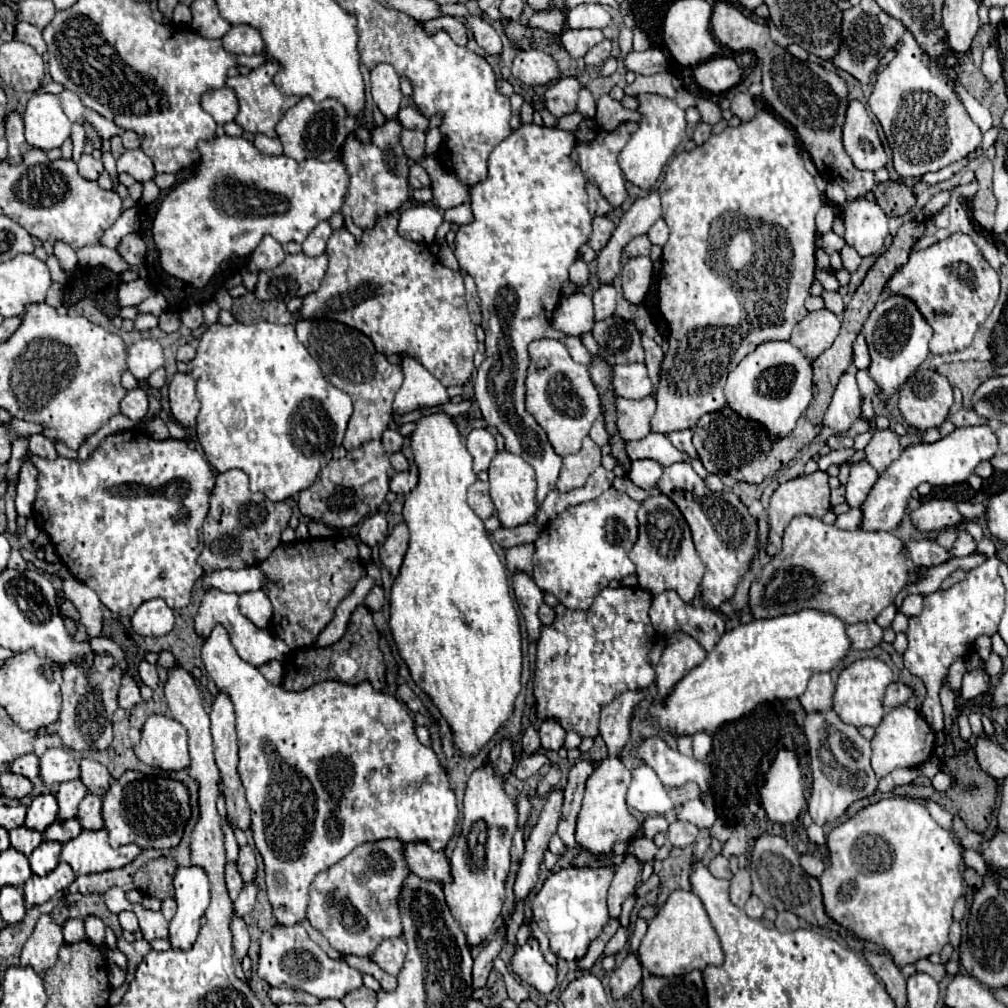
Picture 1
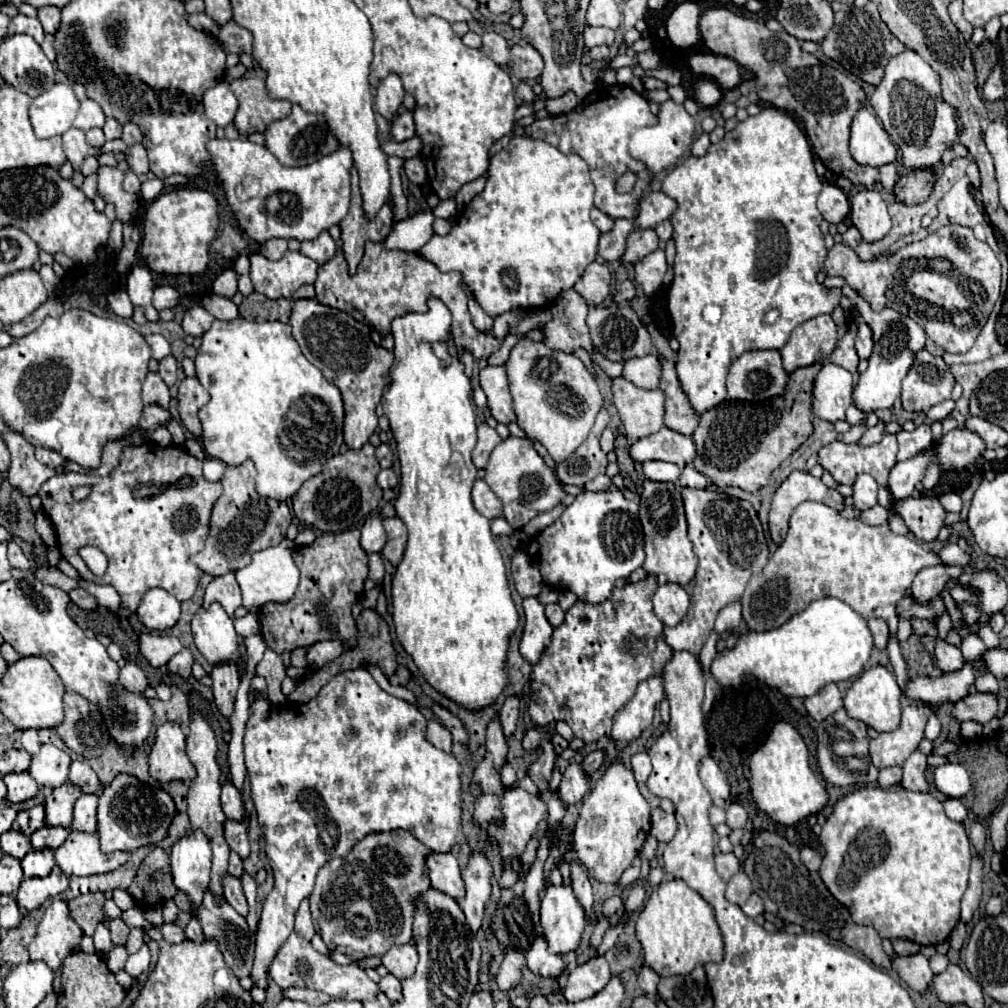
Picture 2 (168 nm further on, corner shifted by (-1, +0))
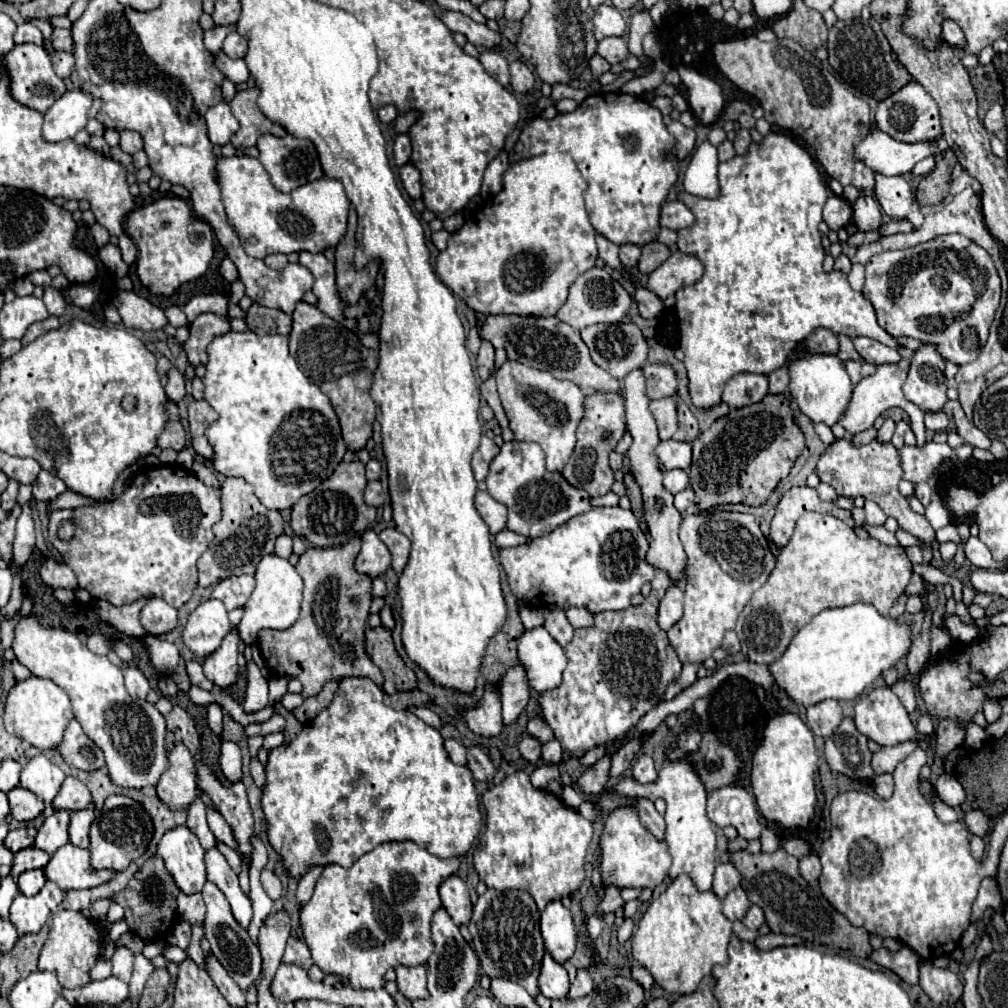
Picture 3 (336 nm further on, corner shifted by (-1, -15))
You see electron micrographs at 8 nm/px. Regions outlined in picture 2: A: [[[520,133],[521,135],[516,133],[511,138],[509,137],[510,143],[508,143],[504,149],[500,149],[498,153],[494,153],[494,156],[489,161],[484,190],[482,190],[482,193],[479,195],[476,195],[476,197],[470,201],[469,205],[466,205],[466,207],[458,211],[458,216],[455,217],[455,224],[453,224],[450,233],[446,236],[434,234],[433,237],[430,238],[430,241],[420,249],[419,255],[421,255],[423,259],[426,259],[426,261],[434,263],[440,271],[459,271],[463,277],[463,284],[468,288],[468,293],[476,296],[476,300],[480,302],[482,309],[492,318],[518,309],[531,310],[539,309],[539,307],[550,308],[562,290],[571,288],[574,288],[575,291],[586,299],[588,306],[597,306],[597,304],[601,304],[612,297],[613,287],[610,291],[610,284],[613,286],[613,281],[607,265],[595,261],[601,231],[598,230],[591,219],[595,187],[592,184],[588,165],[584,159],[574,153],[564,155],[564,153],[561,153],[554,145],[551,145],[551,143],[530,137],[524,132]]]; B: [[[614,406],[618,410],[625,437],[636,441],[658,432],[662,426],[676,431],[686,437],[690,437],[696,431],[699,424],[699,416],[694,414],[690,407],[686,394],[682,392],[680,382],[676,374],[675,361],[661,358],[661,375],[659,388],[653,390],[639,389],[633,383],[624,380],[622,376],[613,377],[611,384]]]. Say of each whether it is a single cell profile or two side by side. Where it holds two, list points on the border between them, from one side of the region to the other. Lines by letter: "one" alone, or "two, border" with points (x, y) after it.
A: two, border (594, 260), (583, 270), (573, 284), (573, 287)
B: two, border (659, 388), (664, 395), (664, 425)

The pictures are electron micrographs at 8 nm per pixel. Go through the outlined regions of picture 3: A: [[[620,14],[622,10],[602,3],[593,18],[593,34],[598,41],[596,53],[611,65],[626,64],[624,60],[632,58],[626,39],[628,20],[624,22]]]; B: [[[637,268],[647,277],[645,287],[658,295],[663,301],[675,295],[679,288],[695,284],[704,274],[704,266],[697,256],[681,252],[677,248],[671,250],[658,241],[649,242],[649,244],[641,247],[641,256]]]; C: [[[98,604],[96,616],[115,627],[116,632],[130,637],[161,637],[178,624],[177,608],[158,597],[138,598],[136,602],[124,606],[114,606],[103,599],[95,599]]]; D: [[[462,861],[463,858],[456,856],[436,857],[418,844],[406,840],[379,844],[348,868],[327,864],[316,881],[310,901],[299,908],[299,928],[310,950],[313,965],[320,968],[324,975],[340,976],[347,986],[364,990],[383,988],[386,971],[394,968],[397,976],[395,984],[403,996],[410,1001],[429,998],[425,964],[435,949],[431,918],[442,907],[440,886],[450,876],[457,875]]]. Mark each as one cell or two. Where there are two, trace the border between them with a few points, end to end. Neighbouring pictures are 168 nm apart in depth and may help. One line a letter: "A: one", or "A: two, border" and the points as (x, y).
A: two, border (625, 36), (612, 35), (604, 37), (598, 42)
B: two, border (672, 250), (670, 255), (646, 276)
C: two, border (149, 597), (139, 609), (138, 622), (150, 635)
D: two, border (424, 965), (398, 965), (394, 968)

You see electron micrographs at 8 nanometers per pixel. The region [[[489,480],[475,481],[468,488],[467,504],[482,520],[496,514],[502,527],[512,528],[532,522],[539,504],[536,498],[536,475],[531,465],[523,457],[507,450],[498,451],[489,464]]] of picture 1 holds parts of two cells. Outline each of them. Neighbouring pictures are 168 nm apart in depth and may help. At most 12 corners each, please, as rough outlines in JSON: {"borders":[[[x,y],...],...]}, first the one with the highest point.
{"borders":[[[498,451],[489,494],[502,527],[532,522],[536,475],[523,457]],[[488,481],[468,488],[467,504],[482,520],[496,514]]]}

